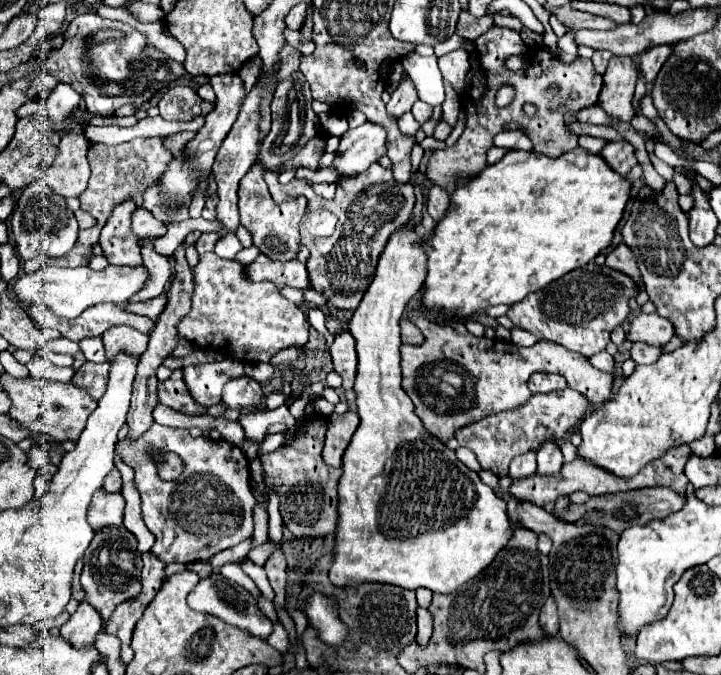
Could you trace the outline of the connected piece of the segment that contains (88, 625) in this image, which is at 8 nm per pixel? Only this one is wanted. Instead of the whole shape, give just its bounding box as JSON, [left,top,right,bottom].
[60,602,100,646]

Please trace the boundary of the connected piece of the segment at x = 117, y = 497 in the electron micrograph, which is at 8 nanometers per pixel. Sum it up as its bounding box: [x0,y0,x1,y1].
[88,488,124,530]

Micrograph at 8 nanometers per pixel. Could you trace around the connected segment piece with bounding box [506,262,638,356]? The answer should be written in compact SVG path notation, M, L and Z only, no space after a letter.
M594 262L568 272L542 290L528 294L522 302L512 304L506 316L522 330L538 334L566 350L580 352L582 356L598 354L610 342L610 332L620 326L628 312L628 300L638 294L636 284L622 272Z

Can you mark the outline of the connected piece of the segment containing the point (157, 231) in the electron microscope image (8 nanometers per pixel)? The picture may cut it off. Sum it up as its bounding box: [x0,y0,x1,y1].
[132,210,166,240]

